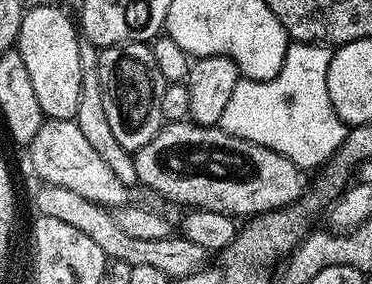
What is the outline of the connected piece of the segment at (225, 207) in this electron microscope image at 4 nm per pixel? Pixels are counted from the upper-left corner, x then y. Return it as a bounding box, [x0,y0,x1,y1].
[172,126,308,218]

